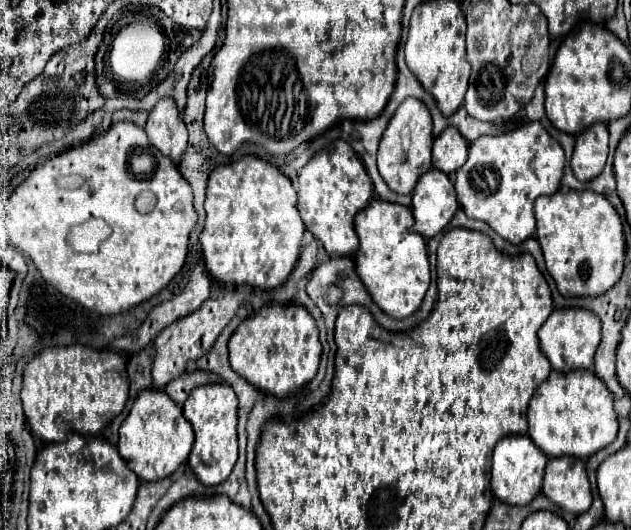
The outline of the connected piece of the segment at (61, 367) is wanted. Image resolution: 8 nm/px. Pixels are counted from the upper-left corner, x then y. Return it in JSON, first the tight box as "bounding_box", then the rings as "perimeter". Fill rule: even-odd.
{"bounding_box":[21,345,129,442],"perimeter":[[[82,345],[51,346],[35,354],[23,370],[21,402],[33,436],[55,442],[69,432],[99,434],[129,398],[127,362],[117,352]]]}

